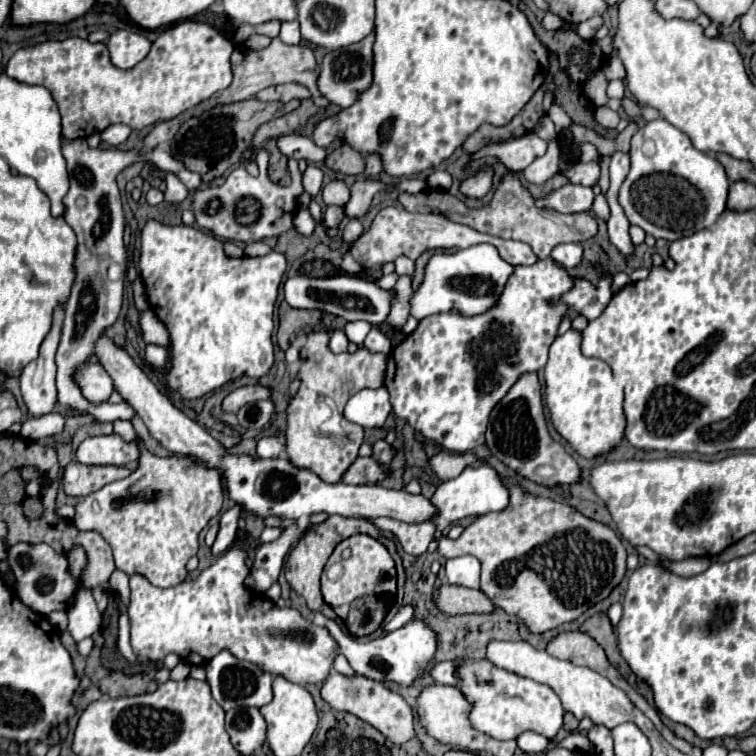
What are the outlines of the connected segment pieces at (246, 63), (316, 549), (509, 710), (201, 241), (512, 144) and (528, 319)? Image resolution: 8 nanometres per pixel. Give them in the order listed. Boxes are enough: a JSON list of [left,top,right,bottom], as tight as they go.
[[192,38,328,114],[284,516,380,610],[456,658,562,740],[140,220,286,400],[470,132,548,172],[384,258,574,454]]

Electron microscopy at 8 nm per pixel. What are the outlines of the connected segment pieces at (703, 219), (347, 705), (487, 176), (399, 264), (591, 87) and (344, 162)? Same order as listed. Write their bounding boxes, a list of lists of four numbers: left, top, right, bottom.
[[618,118,730,242],[320,670,414,744],[460,168,492,198],[394,256,414,276],[584,70,608,106],[324,144,364,174]]

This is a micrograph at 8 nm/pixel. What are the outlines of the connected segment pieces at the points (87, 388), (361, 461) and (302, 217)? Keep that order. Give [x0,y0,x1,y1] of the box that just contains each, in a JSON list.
[[74,360,112,402],[340,458,384,484],[292,210,316,236]]

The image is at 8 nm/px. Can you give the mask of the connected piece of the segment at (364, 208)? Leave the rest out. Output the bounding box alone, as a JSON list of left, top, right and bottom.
[344,178,387,218]

